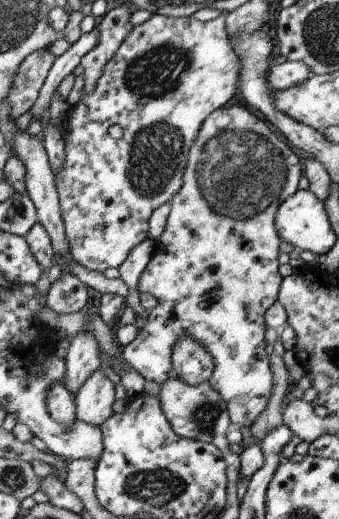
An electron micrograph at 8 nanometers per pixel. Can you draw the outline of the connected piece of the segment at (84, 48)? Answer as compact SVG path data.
M96 26L91 32L82 34L75 44L72 44L66 52L62 52L60 56L55 58L53 68L50 69L50 74L41 88L38 100L30 109L32 121L33 119L40 120L40 114L47 110L55 90L66 77L72 74L75 67L80 64L81 59L96 47L98 36L99 29Z

